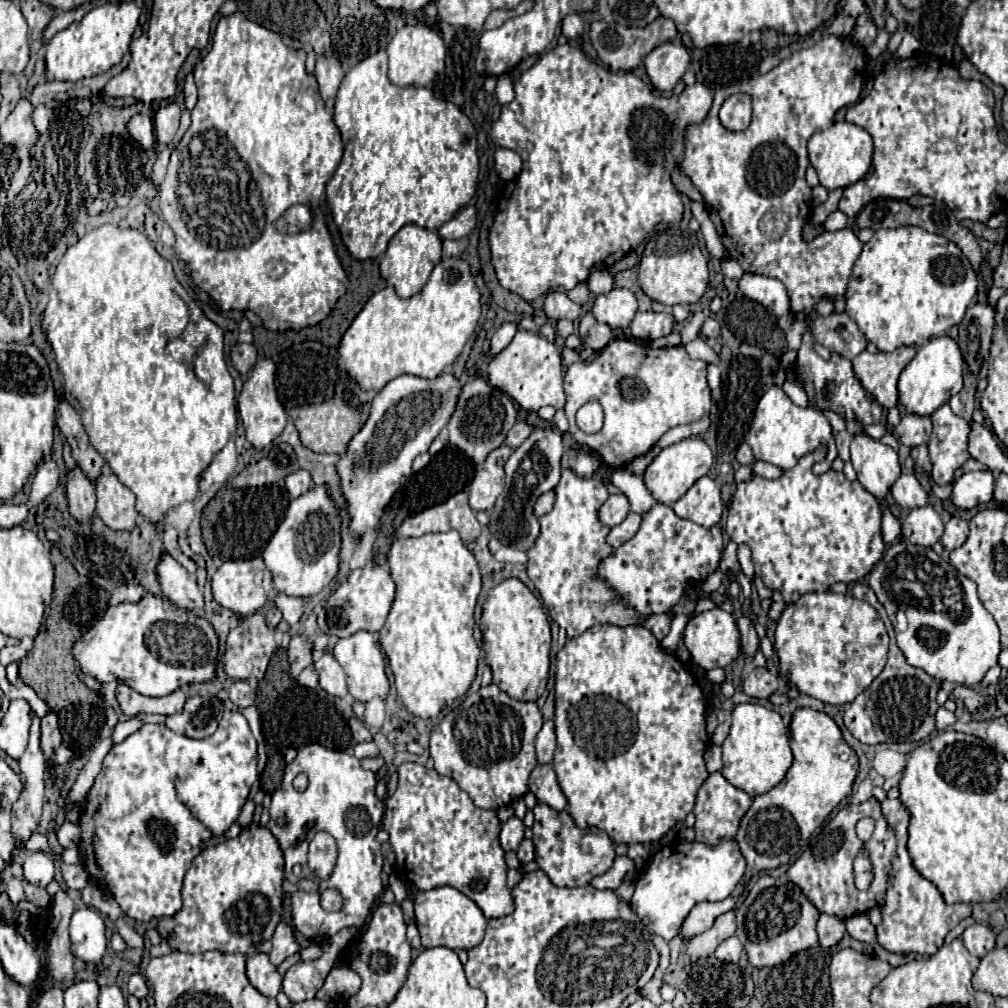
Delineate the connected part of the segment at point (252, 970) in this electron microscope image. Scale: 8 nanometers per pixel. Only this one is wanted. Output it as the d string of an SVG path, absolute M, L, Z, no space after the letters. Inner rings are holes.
M256 953L248 957L246 961L246 971L250 983L266 997L276 997L282 985L282 977L276 971L276 965L270 963L266 953Z

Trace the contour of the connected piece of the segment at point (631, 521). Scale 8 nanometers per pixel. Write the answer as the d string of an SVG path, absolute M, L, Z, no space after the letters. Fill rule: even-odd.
M630 513L620 525L614 525L610 529L610 533L606 535L606 543L610 547L620 547L620 543L628 541L640 527L640 515L638 513Z

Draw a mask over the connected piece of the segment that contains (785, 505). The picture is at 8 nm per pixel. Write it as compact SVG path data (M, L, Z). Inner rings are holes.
M810 455L802 457L798 465L776 481L754 477L748 483L738 483L736 495L728 509L726 533L736 543L746 543L752 549L756 575L762 577L768 589L780 589L784 603L794 603L804 593L826 591L830 585L844 581L854 583L864 579L872 567L882 559L886 545L882 541L880 521L882 505L886 499L874 497L866 491L860 481L848 481L842 471L826 471L824 475L814 475L810 469Z

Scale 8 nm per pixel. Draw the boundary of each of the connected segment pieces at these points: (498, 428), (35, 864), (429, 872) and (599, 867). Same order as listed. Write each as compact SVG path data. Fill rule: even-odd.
M474 377L464 385L458 405L456 405L456 411L450 419L452 427L454 427L454 429L448 429L450 443L454 447L462 449L474 463L484 463L486 455L504 443L506 433L510 431L510 427L516 421L516 413L518 411L516 411L514 401L508 393L492 387L482 377Z
M28 851L24 857L24 877L38 887L46 887L54 879L54 861L50 855Z
M402 763L398 767L398 787L394 795L386 799L386 811L382 817L382 829L390 835L390 845L396 853L396 873L402 879L412 881L418 889L434 889L450 885L470 897L484 913L486 919L504 917L514 911L510 889L506 887L506 863L504 849L498 843L500 819L492 809L480 809L450 777L438 775L418 763Z
M546 803L534 805L534 847L536 847L536 861L542 871L550 877L550 881L558 887L584 887L588 885L596 875L602 875L608 871L614 863L614 841L606 831L586 833L574 825L574 819L568 811L556 811L548 807Z

